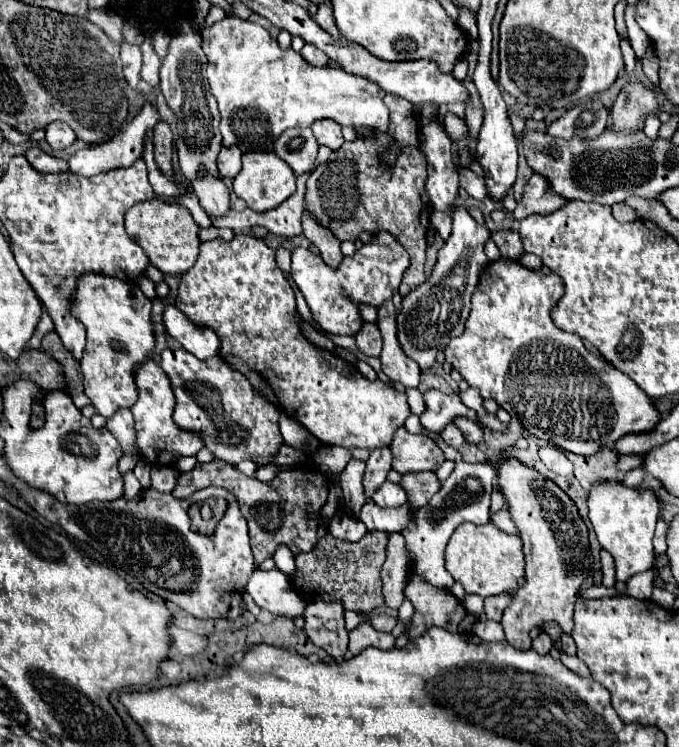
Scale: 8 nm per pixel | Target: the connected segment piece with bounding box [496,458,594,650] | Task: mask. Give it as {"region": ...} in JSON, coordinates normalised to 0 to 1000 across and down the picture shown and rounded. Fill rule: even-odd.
{"region":[[[748,613],[733,627],[730,648],[751,680],[751,691],[775,736],[775,779],[754,798],[736,835],[745,859],[763,870],[778,870],[781,843],[804,830],[822,833],[834,849],[842,846],[848,795],[872,766],[875,747],[869,742],[866,707],[854,693],[848,675],[816,643],[772,624],[763,613]]]}

